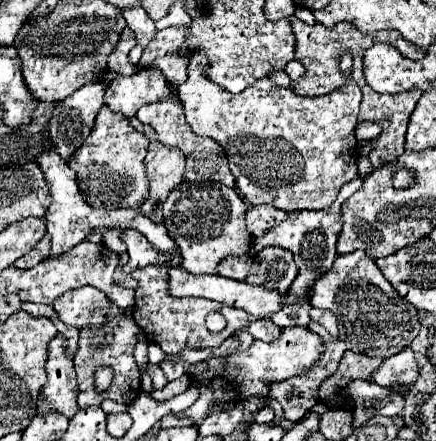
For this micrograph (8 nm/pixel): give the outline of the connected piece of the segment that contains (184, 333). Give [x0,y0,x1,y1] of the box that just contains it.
[132,265,248,355]

